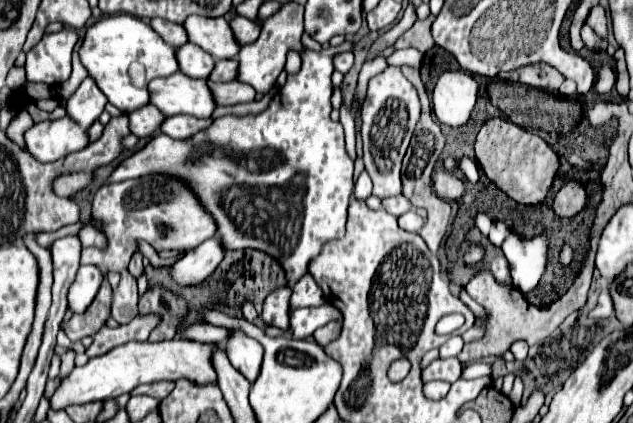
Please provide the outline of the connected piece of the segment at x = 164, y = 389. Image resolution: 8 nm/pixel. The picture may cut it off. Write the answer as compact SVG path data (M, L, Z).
M158 381L152 385L140 385L130 395L154 395L156 399L164 399L166 395L170 395L172 389L174 389L172 381Z

